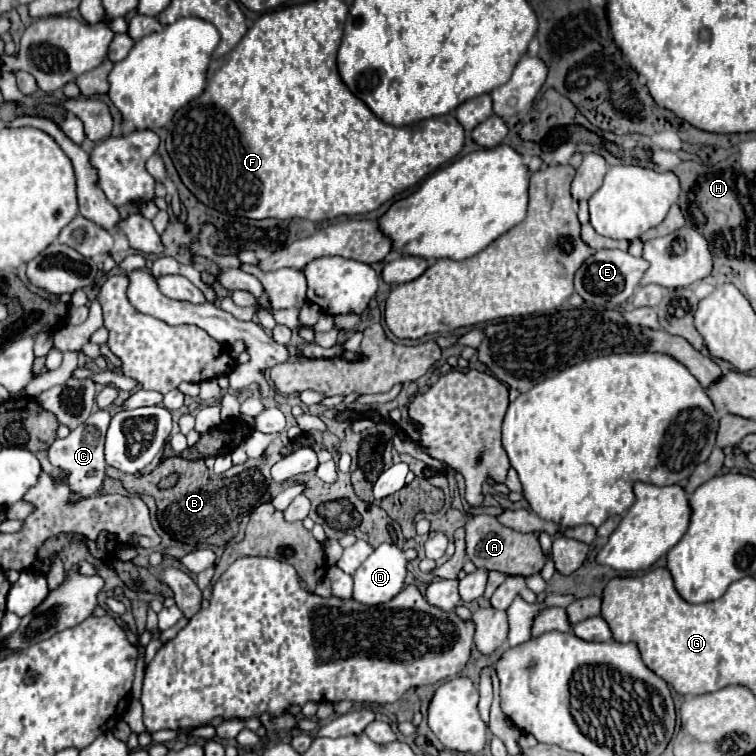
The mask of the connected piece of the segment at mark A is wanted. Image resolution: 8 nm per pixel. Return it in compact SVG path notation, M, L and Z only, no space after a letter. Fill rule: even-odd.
M480 515L466 521L466 555L476 567L496 569L506 575L536 575L546 563L546 553L540 549L538 537L534 533L520 533L510 527L504 527L496 517Z

